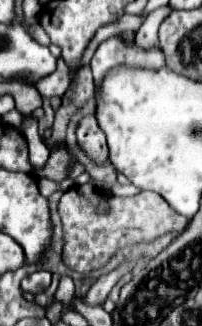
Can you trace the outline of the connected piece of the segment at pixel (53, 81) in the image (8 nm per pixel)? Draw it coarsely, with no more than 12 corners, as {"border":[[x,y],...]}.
{"border":[[64,59],[53,74],[31,84],[44,98],[63,98],[73,71]]}

